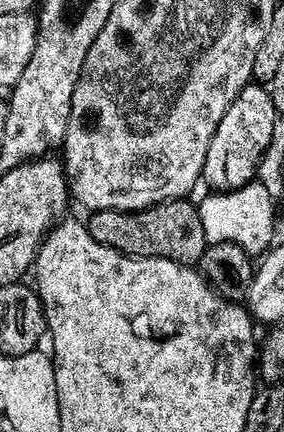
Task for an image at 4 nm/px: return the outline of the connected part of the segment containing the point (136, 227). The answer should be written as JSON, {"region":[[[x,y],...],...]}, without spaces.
{"region":[[[192,199],[165,200],[149,208],[136,208],[133,212],[119,210],[99,210],[87,220],[91,238],[111,246],[124,256],[154,256],[167,258],[177,264],[196,265],[201,259],[207,243],[200,221],[200,210]]]}

